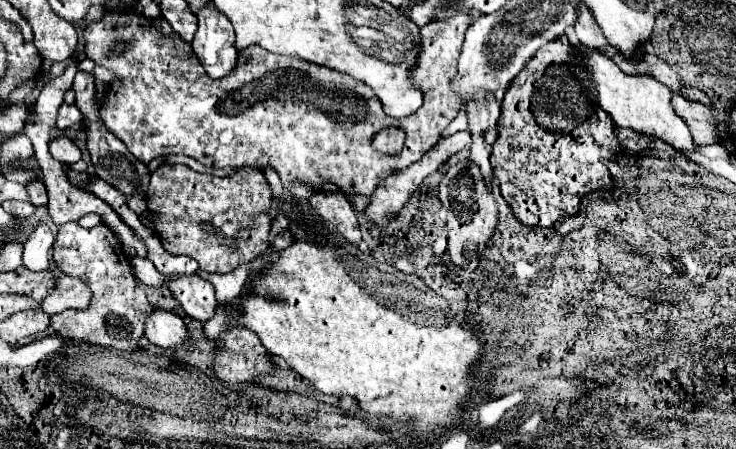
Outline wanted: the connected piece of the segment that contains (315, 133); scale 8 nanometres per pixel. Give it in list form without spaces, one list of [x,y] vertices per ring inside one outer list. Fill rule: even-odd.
[[[133,5],[123,7],[121,11],[105,11],[99,21],[87,23],[83,37],[87,57],[105,69],[111,69],[115,75],[99,105],[99,117],[141,163],[149,163],[161,155],[187,155],[213,169],[237,165],[257,165],[263,169],[265,165],[273,165],[283,183],[303,183],[313,187],[313,191],[371,195],[389,175],[419,161],[439,141],[441,133],[463,107],[463,101],[451,89],[451,83],[457,77],[463,35],[469,25],[471,19],[465,13],[457,13],[455,17],[431,21],[419,29],[421,47],[411,79],[423,91],[425,99],[419,111],[403,119],[385,115],[373,89],[359,79],[329,67],[313,65],[301,57],[271,53],[259,45],[241,49],[235,69],[223,79],[211,79],[191,51],[191,45],[181,39],[163,17],[147,19]],[[115,43],[125,43],[125,51],[117,53],[113,49]],[[389,125],[401,127],[407,133],[401,155],[381,155],[371,149],[371,139],[375,133]]]

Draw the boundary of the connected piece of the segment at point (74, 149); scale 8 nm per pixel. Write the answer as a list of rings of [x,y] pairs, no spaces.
[[[59,135],[55,137],[51,143],[49,143],[49,151],[53,155],[53,159],[61,161],[63,165],[73,165],[79,161],[79,147],[65,135]]]

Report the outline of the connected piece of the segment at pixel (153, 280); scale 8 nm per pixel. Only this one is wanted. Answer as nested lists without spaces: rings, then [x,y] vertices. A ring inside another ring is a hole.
[[[133,257],[133,259],[131,259],[131,267],[133,267],[135,277],[137,277],[141,283],[145,283],[145,285],[167,285],[165,279],[163,279],[163,275],[153,267],[151,261]]]

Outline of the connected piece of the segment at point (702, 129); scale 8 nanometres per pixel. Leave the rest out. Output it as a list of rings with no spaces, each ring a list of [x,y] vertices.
[[[673,95],[671,107],[685,121],[697,145],[707,145],[707,143],[717,141],[717,133],[715,133],[717,121],[707,105],[697,103],[697,101],[687,101],[681,95]]]

